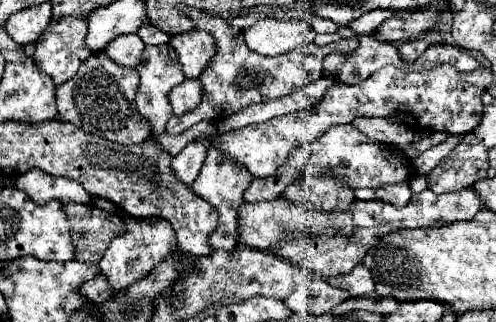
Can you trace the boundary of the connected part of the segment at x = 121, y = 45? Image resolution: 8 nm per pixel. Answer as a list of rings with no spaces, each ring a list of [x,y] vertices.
[[[123,34],[123,36],[117,36],[113,42],[109,42],[103,48],[103,54],[107,54],[109,60],[113,60],[121,66],[135,68],[137,62],[141,60],[143,48],[145,48],[145,44],[137,34]]]

